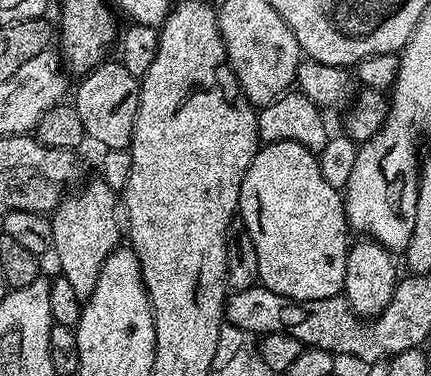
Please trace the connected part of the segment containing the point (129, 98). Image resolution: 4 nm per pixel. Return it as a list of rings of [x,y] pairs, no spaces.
[[[105,62],[92,69],[83,77],[84,80],[80,85],[75,85],[74,96],[76,92],[76,100],[74,99],[74,107],[78,110],[78,118],[82,118],[82,126],[85,133],[89,137],[92,136],[98,143],[104,144],[105,149],[109,148],[128,148],[132,143],[132,131],[136,125],[136,115],[138,114],[138,106],[140,105],[140,80],[134,74],[130,74],[130,70],[126,70],[126,66],[119,62]]]

